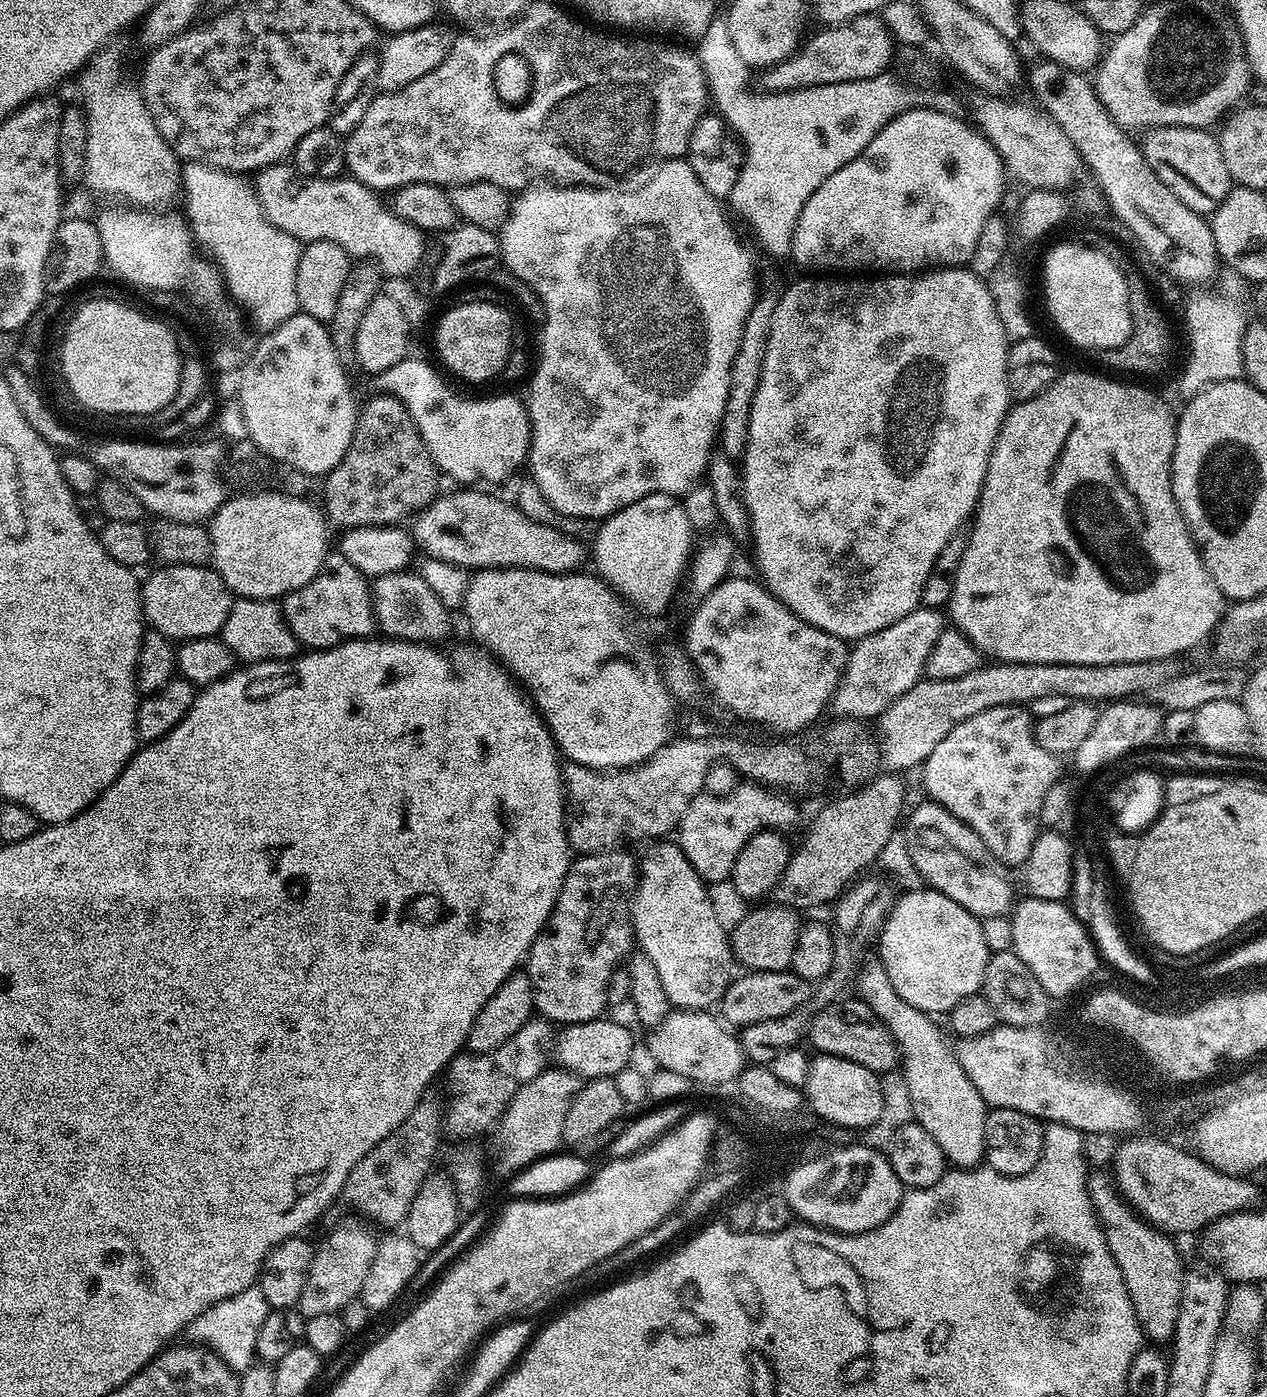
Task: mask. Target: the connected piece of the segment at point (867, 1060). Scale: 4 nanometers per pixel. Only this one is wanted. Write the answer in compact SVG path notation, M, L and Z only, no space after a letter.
M841 998L812 1017L807 1039L812 1040L815 1051L825 1056L837 1056L850 1062L858 1062L858 1066L866 1066L866 1070L877 1074L885 1074L884 1072L890 1071L895 1064L897 1067L900 1050L888 1027L878 1019L874 1010L870 1010L870 1006L864 1003L863 999L848 999Z

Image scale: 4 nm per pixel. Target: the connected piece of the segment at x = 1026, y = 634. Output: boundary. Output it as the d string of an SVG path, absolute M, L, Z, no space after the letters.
M1061 371L1053 383L1038 393L1036 397L1013 403L998 430L998 438L994 442L994 450L990 454L986 478L980 491L980 501L976 503L975 513L970 520L966 554L962 554L962 566L958 566L958 574L954 578L954 594L950 594L950 602L946 605L946 616L951 627L966 634L966 638L970 638L972 645L985 657L1006 664L1085 664L1086 666L1098 666L1099 664L1121 664L1122 662L1146 662L1147 660L1168 662L1173 659L1171 656L1198 647L1207 636L1209 639L1215 633L1226 611L1226 601L1224 595L1218 590L1218 586L1214 586L1214 578L1210 578L1210 574L1206 570L1204 559L1200 556L1200 549L1192 541L1192 532L1189 530L1183 514L1180 513L1180 507L1172 493L1172 455L1175 445L1176 420L1174 412L1172 416L1171 410L1168 409L1167 402L1159 400L1154 393L1147 392L1146 389L1139 388L1136 384L1123 384L1122 381L1111 380L1108 376L1095 376L1092 372Z

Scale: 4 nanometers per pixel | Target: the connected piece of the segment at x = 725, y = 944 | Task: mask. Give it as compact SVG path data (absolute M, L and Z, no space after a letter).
M656 842L651 845L652 848L643 857L638 860L638 879L636 881L636 890L630 900L632 909L632 931L634 933L635 943L638 945L639 951L644 952L650 958L650 962L654 962L654 967L658 970L658 979L662 981L662 990L666 990L666 998L669 1005L673 1009L683 1010L685 1008L694 1008L697 1010L708 1010L713 1006L719 1005L720 999L726 994L726 990L731 986L734 979L734 957L732 954L732 942L729 933L726 931L726 924L720 921L720 916L716 913L716 908L711 904L712 898L708 895L710 891L709 885L694 870L694 866L690 866L690 862L686 858L686 854L682 854L679 843L664 844L668 842Z

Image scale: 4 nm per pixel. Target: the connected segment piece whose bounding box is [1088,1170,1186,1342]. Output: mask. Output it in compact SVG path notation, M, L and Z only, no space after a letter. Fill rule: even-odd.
M1089 1171L1088 1196L1092 1199L1092 1208L1104 1231L1106 1246L1114 1262L1118 1262L1118 1270L1122 1270L1124 1285L1134 1306L1141 1333L1147 1339L1149 1336L1152 1342L1171 1341L1178 1322L1178 1306L1182 1302L1183 1279L1186 1275L1186 1267L1180 1261L1180 1252L1172 1241L1175 1239L1134 1211L1120 1193L1120 1187L1116 1185L1116 1178L1111 1171Z

